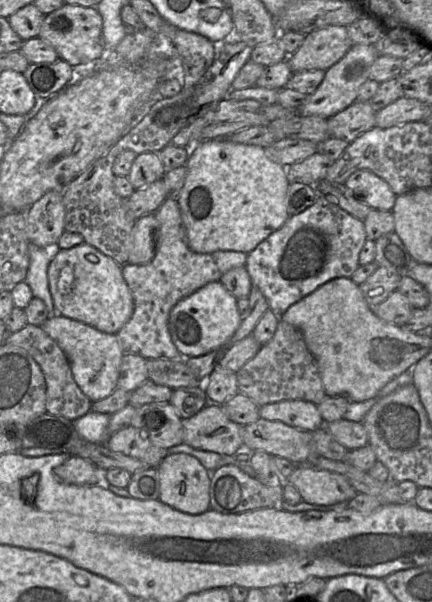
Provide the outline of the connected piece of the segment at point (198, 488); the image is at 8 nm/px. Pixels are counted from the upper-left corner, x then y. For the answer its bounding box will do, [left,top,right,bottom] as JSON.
[157,453,211,514]

